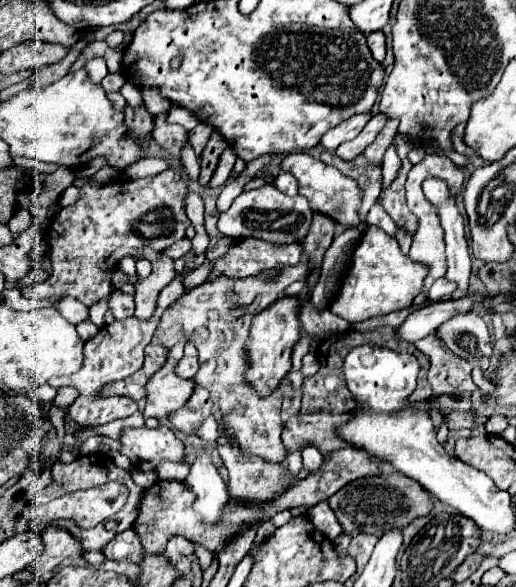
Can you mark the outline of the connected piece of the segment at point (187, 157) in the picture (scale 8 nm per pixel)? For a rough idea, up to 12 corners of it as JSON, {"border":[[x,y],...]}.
{"border":[[189,141],[182,150],[184,171],[192,181],[198,180],[200,163]]}

